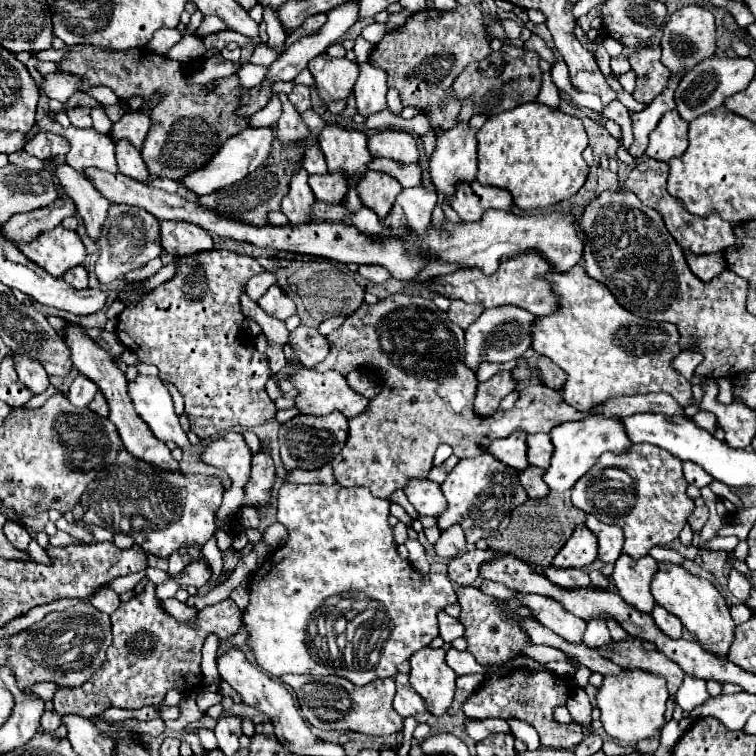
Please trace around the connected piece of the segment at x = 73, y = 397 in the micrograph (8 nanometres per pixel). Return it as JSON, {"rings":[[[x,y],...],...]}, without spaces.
{"rings":[[[79,375],[79,377],[75,377],[73,383],[71,383],[69,393],[67,393],[67,399],[69,399],[75,407],[87,407],[87,405],[93,401],[93,397],[95,397],[97,391],[99,391],[99,389],[97,389],[97,385],[93,385],[93,381],[89,381],[89,379],[85,379],[83,375]]]}

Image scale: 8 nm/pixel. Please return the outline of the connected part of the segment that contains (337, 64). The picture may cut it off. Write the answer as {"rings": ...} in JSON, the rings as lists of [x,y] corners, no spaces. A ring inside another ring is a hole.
{"rings":[[[321,53],[313,61],[309,61],[307,69],[315,77],[317,93],[323,99],[323,103],[347,99],[359,73],[355,63],[347,59],[333,59],[327,53]]]}

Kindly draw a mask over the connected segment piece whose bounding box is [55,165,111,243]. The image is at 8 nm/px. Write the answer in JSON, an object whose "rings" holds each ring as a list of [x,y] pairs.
{"rings":[[[69,165],[57,167],[55,179],[63,185],[65,193],[75,201],[77,213],[83,219],[89,239],[93,243],[97,243],[101,239],[101,227],[105,223],[107,209],[111,205],[109,199],[105,199],[81,173],[71,169]]]}

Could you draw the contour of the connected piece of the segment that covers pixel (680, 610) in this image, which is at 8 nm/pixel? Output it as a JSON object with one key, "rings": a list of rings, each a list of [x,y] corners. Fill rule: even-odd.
{"rings":[[[657,563],[657,573],[651,581],[651,595],[655,597],[655,603],[673,613],[681,619],[681,623],[687,627],[687,631],[693,635],[693,639],[707,651],[725,657],[729,653],[729,645],[733,643],[735,623],[729,615],[729,609],[725,607],[723,595],[715,589],[715,585],[707,579],[691,575],[685,567],[673,565],[673,563]]]}

